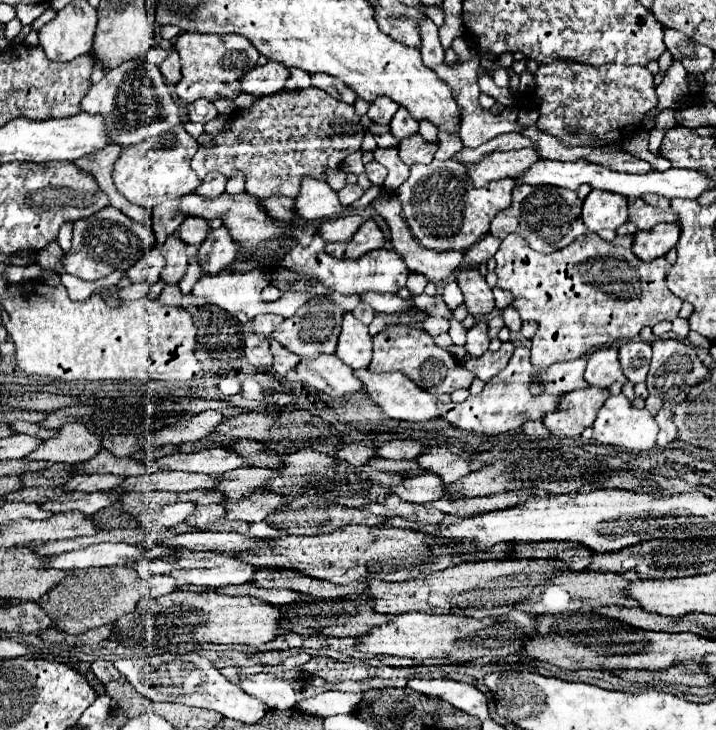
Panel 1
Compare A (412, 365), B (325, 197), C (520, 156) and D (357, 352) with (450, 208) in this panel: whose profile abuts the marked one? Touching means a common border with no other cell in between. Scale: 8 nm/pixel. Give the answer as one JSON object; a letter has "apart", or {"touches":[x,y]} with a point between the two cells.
{"A":"apart","B":"apart","C":{"touches":[488,183]},"D":"apart"}

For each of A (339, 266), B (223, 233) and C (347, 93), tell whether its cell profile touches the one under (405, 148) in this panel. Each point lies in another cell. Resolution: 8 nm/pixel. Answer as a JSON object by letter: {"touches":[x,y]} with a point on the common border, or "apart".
{"A":"apart","B":"apart","C":"apart"}

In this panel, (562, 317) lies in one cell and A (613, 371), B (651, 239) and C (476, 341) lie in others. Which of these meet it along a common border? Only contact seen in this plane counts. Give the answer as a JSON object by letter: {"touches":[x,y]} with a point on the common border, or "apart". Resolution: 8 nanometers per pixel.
{"A":{"touches":[598,347]},"B":{"touches":[639,256]},"C":"apart"}

